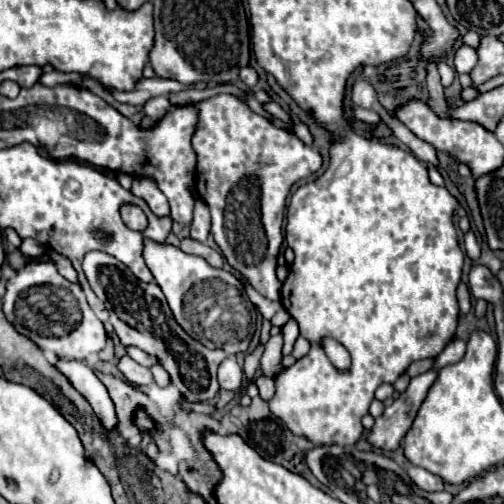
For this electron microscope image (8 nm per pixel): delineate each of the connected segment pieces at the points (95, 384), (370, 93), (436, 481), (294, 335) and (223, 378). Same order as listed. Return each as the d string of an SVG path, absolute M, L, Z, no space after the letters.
M56 359L54 367L60 369L60 373L64 373L64 377L74 385L74 389L88 399L88 403L92 405L92 409L96 411L96 415L100 417L106 429L112 429L118 425L114 403L108 397L106 387L86 363L70 361L70 359Z
M356 81L352 87L352 103L370 109L370 105L378 103L376 99L376 87L366 81Z
M410 465L408 467L408 475L424 491L442 491L444 489L444 479L442 477L436 477L434 473L430 473L430 471L422 469L422 467Z
M290 319L282 327L282 335L284 335L284 349L282 349L282 353L284 353L284 357L288 357L292 353L292 347L296 343L296 339L298 339L298 325L296 325L296 321Z
M226 357L218 367L220 387L226 391L238 391L242 385L242 379L244 379L242 367L236 363L234 357Z

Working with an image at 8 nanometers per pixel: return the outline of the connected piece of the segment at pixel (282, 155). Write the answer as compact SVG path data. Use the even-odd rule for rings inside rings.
M220 93L194 103L194 109L198 113L196 131L192 135L192 149L196 153L196 191L210 207L214 241L222 249L226 261L240 271L260 295L278 301L282 283L276 277L276 257L284 241L282 221L286 197L296 181L314 175L322 167L322 157L314 147L302 143L292 131L280 129L266 117L254 113L238 95Z

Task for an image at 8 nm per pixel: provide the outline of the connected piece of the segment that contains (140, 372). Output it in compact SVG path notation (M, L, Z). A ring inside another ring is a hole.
M124 355L124 357L118 361L118 371L126 377L128 383L132 383L132 385L136 385L136 387L146 387L146 385L152 385L152 383L154 383L150 369L138 365L138 363L132 361L128 355Z

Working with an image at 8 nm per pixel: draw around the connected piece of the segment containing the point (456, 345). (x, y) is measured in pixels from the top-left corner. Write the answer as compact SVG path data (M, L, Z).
M454 339L446 345L446 349L434 359L434 371L446 367L446 365L452 365L452 363L458 363L462 357L464 357L464 351L466 351L466 343L462 339Z

